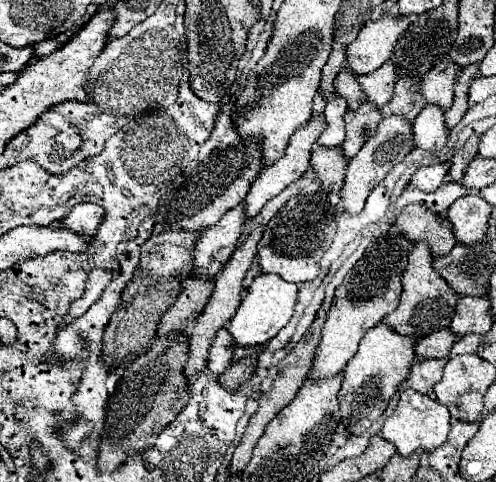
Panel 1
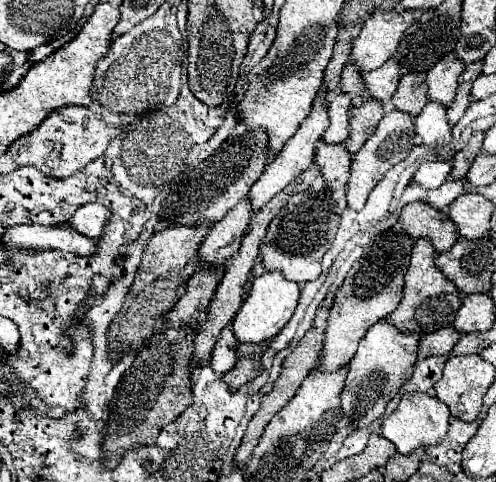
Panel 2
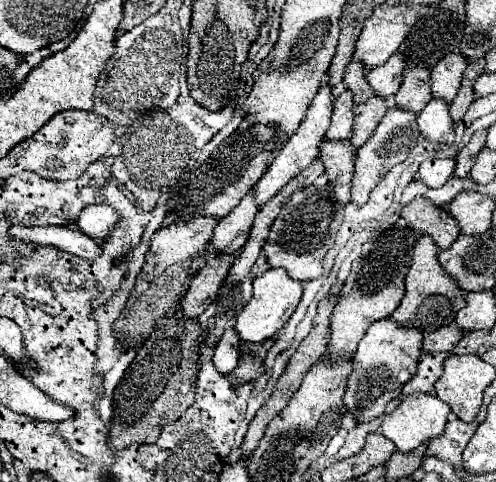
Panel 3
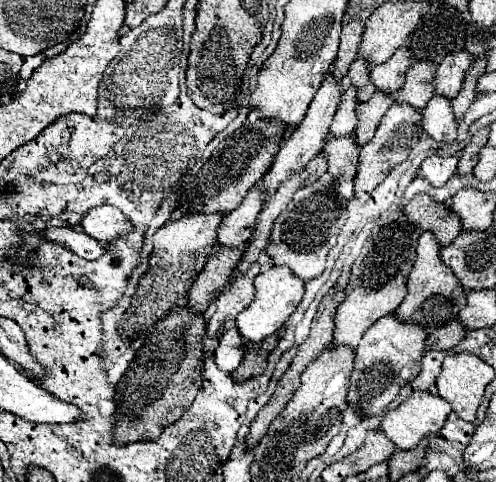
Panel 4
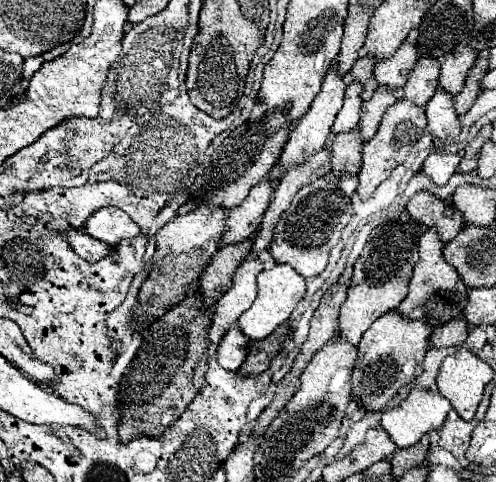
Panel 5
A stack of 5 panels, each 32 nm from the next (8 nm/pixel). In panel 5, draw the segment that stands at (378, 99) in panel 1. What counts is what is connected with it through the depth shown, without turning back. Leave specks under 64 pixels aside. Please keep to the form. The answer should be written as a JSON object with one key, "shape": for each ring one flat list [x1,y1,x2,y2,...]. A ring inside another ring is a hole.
{"shape":[[406,40,390,60,382,60,374,64,376,84,386,86,386,88,402,88,416,60,418,60,418,50,410,40]]}

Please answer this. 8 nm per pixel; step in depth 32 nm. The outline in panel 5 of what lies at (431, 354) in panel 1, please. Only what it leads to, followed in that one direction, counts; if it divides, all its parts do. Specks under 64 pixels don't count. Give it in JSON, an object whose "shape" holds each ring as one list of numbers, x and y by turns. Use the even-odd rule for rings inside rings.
{"shape":[[462,318,450,320,448,324,442,324,432,330,432,336,428,338,428,346,432,348,452,348,466,340,468,336,468,324]]}

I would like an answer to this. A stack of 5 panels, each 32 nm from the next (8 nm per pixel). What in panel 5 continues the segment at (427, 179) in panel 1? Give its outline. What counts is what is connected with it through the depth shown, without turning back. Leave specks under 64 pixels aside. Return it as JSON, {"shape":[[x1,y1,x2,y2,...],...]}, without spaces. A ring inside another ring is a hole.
{"shape":[[430,154,422,166,422,172,436,184,436,186,444,186,450,176,456,172,460,162,458,154]]}

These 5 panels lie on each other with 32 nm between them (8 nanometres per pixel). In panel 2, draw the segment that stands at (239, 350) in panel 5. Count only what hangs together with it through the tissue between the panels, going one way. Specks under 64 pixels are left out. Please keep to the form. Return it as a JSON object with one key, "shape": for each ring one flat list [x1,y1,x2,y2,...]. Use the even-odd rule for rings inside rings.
{"shape":[[228,326,220,332,214,348,212,348,212,356,210,356,210,366,214,368,216,374,224,374,228,372,234,362,236,362,236,338,232,334,232,330,228,330]]}

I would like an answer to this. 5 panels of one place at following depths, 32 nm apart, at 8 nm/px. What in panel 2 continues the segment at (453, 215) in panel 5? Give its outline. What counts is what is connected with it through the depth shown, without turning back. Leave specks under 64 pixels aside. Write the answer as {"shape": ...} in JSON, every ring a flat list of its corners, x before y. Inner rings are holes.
{"shape":[[412,202,402,208,400,224,412,238,426,238,432,242,436,254,448,252,458,240,452,220,430,208,426,202]]}

